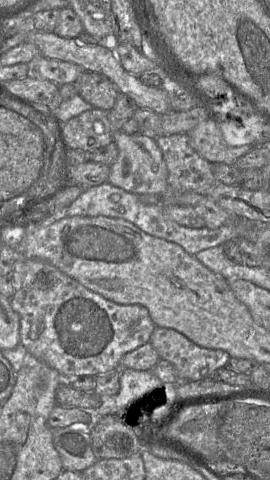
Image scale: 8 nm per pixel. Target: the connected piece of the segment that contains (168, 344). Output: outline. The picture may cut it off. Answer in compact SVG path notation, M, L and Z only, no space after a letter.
M155 327L150 341L160 359L169 361L176 369L179 381L196 381L228 364L230 355L221 349L203 348L180 332Z

